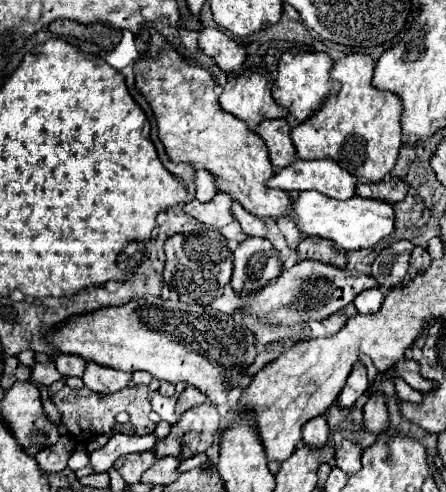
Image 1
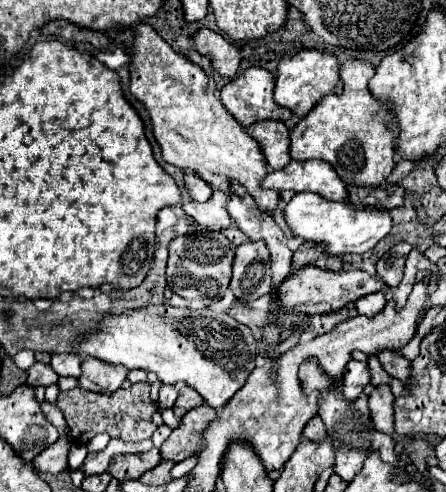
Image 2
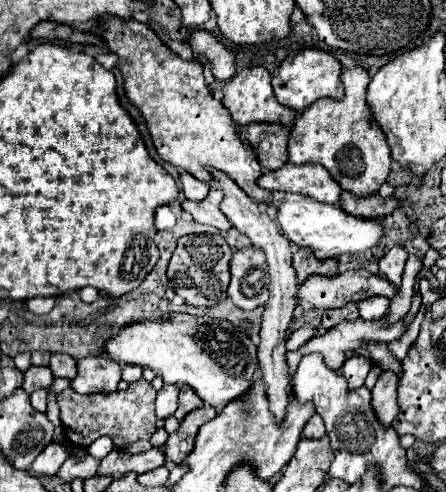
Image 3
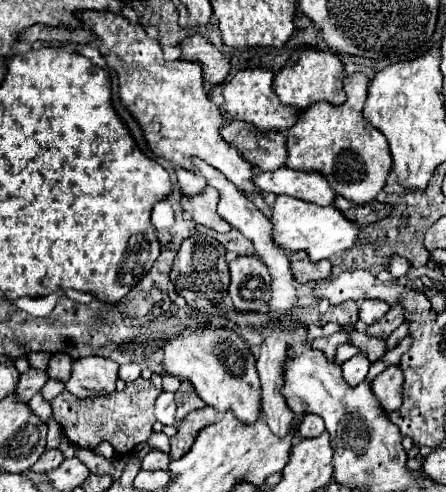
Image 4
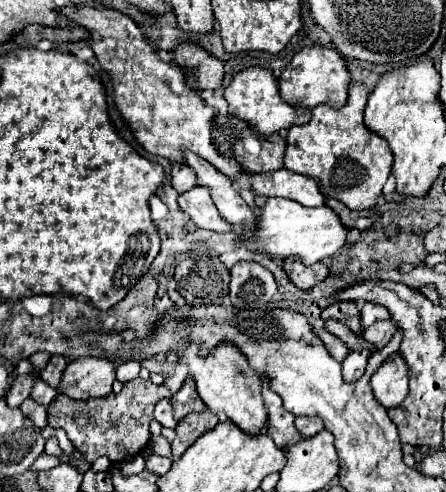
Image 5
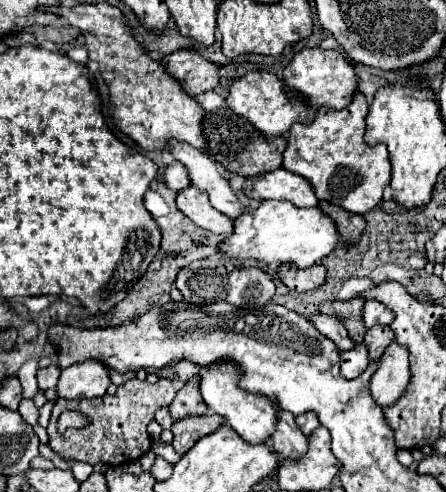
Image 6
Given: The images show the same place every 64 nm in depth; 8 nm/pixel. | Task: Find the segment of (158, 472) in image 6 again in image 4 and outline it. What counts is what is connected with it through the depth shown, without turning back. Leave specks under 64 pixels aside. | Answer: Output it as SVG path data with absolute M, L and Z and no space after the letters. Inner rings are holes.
M148 452L144 458L142 458L142 470L166 470L170 464L170 456L164 454L164 452Z

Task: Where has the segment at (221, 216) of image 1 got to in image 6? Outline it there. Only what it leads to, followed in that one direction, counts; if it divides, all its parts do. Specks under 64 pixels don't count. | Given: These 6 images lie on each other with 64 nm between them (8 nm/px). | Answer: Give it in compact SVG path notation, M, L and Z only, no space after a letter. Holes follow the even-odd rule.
M192 186L178 192L176 206L196 226L200 226L208 232L224 234L224 236L228 236L228 232L232 232L232 220L228 216L224 216L222 212L218 212L216 208L212 208L212 204L208 202L208 196L204 196L204 192L196 192Z

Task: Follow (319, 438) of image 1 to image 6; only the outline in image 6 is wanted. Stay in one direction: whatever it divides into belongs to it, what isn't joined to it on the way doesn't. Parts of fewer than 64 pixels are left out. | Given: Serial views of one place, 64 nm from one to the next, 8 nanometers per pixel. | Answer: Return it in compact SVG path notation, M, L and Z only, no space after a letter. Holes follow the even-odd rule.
M306 412L306 414L296 416L296 424L298 424L298 428L300 428L306 436L310 436L310 434L320 426L318 416L316 416L314 412Z

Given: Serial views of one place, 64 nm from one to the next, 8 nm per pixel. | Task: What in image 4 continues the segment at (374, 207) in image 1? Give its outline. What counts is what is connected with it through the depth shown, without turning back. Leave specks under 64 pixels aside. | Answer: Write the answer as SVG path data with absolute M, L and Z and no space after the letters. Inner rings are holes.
M276 196L276 202L270 206L270 210L274 244L286 252L306 252L310 262L326 260L334 254L350 250L362 238L360 228L346 220L334 206L316 206L290 196Z

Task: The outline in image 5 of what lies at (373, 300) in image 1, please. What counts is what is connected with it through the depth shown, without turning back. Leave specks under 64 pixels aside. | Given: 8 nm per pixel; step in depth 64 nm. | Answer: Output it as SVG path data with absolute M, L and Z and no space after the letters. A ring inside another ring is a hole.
M364 302L360 314L362 314L362 326L364 326L364 328L372 326L372 324L378 322L378 320L388 320L388 318L390 318L388 308L384 308L384 306L380 306L380 304L374 304L374 302Z

